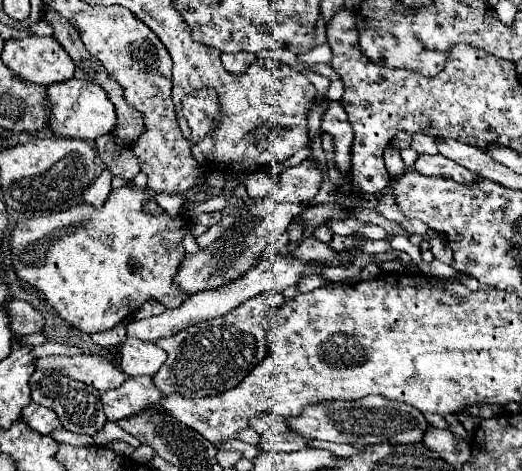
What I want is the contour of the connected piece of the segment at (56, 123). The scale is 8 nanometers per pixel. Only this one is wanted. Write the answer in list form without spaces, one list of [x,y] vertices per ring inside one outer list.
[[[69,79],[63,83],[55,83],[47,87],[47,97],[51,103],[49,125],[51,131],[59,137],[75,137],[75,139],[91,139],[95,141],[101,135],[107,135],[117,129],[117,113],[115,105],[109,101],[107,93],[89,81]]]

